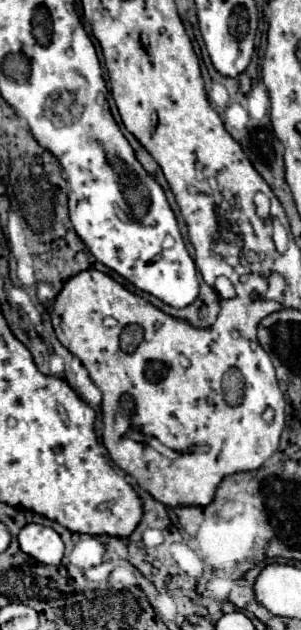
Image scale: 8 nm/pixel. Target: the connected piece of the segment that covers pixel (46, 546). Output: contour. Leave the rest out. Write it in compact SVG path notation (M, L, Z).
M27 524L19 532L19 544L25 554L31 554L35 560L51 566L61 562L65 550L61 536L43 524Z

